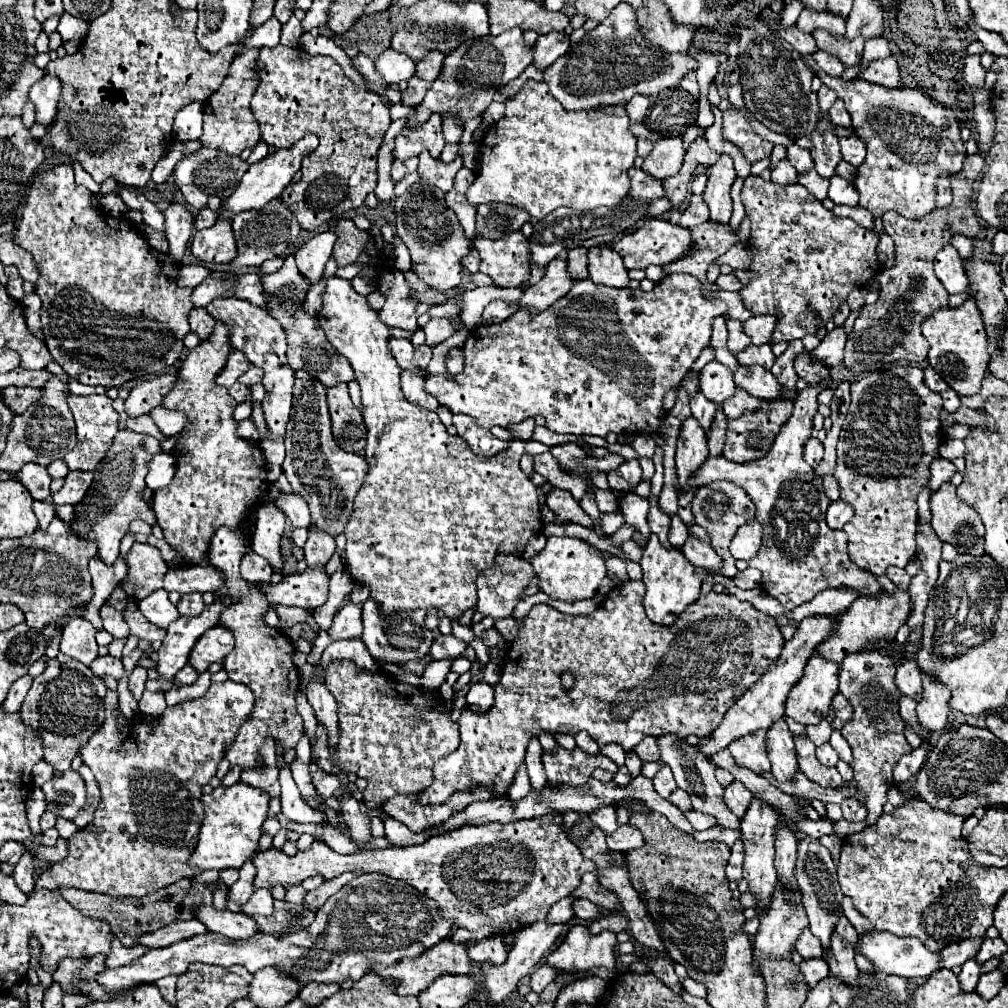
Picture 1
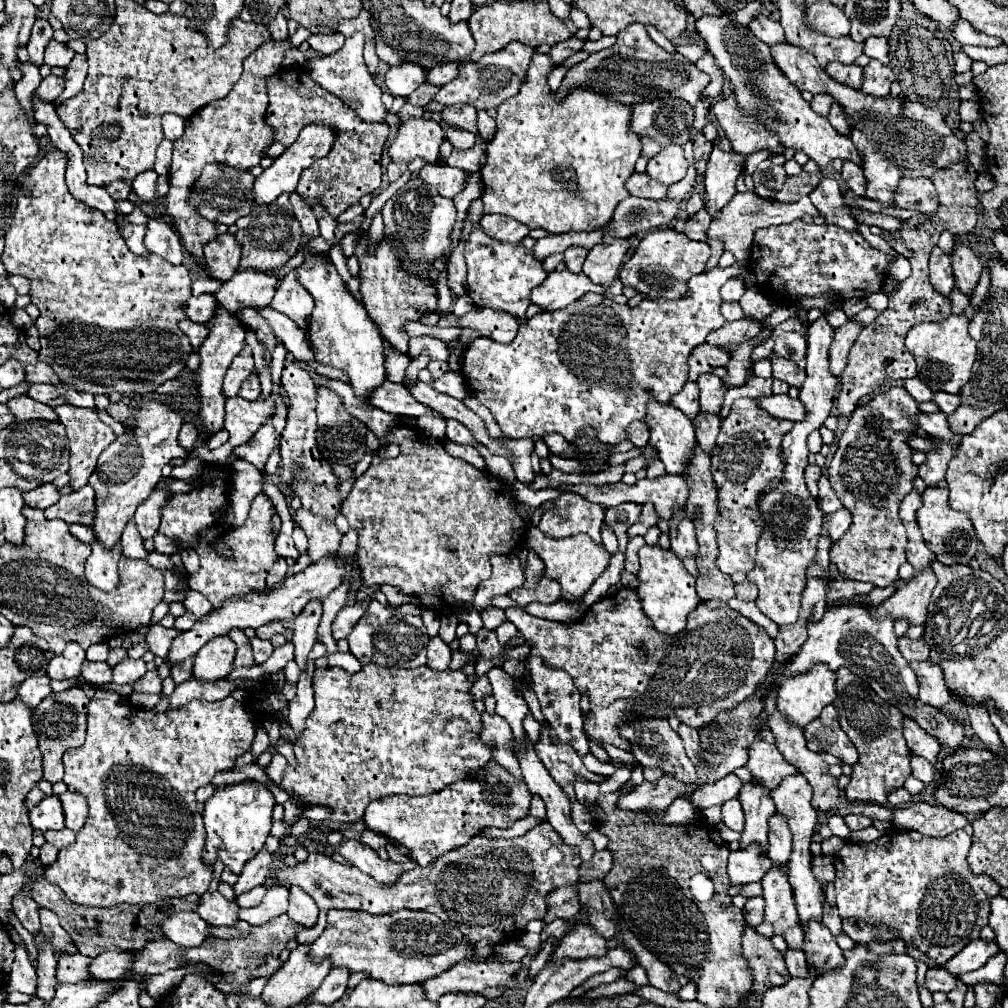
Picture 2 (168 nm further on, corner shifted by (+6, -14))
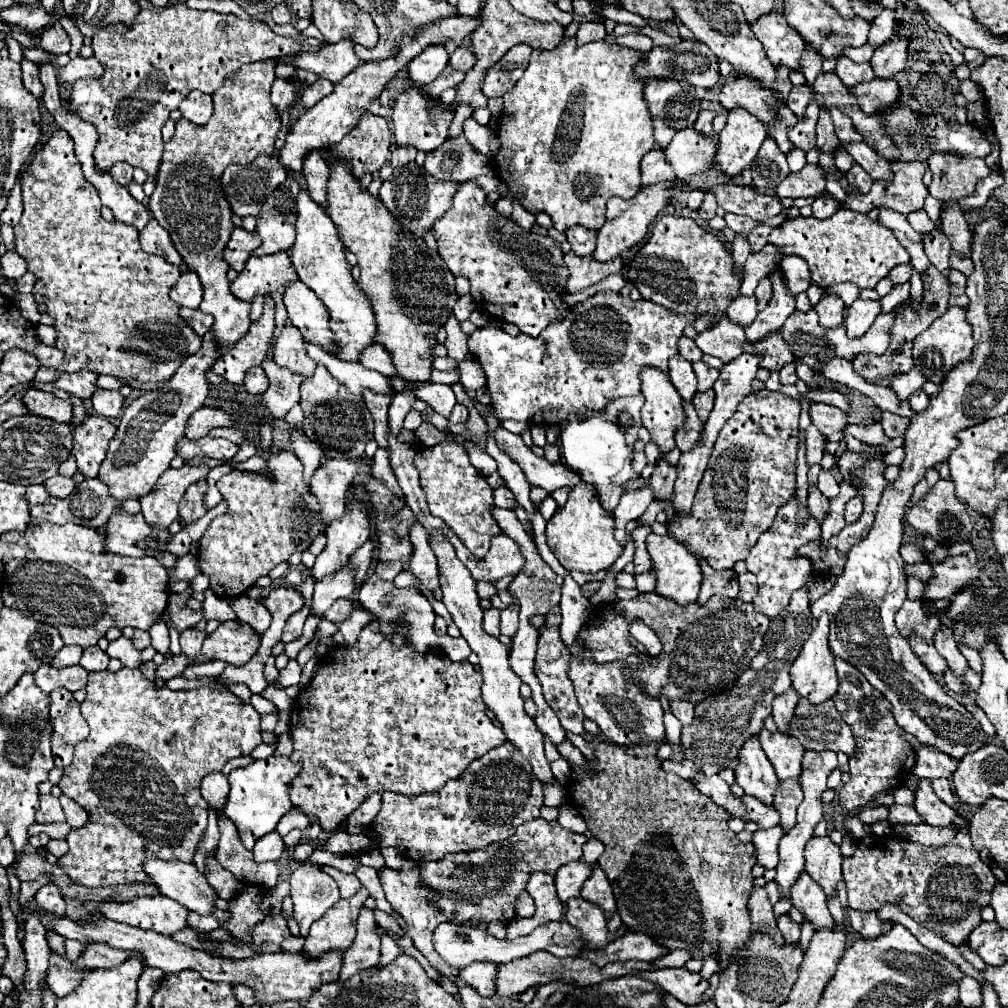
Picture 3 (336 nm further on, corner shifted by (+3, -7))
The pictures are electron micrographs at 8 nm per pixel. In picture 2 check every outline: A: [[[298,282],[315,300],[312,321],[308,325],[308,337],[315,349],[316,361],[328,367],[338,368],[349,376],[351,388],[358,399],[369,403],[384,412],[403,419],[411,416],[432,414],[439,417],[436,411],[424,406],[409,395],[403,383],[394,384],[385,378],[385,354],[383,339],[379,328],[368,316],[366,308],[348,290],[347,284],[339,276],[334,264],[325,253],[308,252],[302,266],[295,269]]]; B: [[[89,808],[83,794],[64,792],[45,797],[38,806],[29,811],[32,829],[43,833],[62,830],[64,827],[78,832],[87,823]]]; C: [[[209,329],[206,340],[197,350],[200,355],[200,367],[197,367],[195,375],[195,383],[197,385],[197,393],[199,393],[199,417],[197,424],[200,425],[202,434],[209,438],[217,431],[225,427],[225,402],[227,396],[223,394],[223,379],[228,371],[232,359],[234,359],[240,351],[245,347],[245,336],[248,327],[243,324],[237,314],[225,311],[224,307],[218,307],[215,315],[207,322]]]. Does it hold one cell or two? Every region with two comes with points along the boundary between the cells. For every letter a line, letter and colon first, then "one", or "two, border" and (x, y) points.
A: two, border (385, 381), (367, 396), (369, 402)
B: two, border (59, 795), (58, 799), (62, 808), (65, 826)
C: one

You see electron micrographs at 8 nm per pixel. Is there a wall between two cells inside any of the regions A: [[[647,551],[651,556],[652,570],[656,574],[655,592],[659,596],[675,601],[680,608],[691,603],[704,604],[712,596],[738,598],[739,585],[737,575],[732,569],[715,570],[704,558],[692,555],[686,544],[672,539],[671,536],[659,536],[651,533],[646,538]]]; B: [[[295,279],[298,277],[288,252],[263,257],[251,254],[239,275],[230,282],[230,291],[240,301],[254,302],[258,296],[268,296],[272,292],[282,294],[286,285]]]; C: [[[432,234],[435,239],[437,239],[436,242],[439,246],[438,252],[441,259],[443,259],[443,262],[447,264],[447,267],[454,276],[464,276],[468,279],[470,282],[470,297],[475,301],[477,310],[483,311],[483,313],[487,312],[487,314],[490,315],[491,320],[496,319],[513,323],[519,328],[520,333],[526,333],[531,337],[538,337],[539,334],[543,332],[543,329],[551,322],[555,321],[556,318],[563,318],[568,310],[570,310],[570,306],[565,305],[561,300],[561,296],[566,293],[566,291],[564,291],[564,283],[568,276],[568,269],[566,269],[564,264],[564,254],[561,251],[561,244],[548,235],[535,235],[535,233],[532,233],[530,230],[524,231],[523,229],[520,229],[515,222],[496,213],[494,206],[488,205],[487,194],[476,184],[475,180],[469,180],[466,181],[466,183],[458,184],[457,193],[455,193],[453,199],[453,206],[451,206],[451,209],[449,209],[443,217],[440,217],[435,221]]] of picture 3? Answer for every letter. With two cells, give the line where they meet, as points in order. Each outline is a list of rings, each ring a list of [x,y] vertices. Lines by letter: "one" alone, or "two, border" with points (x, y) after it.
A: two, border (698, 558), (702, 578), (696, 598), (697, 601)
B: one
C: one

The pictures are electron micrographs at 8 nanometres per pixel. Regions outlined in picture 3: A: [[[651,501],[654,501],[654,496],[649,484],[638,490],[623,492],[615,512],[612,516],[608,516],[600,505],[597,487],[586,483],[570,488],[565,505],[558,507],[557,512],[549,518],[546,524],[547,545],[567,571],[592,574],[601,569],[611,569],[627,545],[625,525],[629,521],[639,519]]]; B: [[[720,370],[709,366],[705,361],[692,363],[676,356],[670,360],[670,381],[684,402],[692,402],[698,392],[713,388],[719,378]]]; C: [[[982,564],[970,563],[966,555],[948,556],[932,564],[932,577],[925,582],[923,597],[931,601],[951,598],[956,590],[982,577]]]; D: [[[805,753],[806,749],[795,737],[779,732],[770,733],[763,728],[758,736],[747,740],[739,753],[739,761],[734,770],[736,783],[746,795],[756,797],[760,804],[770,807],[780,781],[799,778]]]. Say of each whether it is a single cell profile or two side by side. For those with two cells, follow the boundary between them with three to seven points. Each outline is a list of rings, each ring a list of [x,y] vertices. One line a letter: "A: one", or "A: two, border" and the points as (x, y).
A: two, border (612, 516), (614, 538), (623, 547)
B: two, border (692, 364), (692, 370), (697, 379), (696, 388), (698, 391)
C: one
D: two, border (757, 736), (756, 738), (766, 758), (770, 762), (775, 775), (780, 780)

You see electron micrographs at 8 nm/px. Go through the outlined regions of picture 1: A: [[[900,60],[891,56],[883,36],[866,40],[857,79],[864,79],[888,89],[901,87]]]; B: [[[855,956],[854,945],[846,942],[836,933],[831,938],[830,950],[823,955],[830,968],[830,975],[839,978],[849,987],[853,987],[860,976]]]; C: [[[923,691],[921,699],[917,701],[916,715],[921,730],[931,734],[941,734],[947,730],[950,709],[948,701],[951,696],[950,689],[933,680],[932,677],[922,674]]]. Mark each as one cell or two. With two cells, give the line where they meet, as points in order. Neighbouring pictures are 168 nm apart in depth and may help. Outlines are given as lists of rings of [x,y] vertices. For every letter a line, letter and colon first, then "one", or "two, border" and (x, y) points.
A: two, border (890, 55), (875, 59), (863, 72), (863, 78)
B: one
C: one

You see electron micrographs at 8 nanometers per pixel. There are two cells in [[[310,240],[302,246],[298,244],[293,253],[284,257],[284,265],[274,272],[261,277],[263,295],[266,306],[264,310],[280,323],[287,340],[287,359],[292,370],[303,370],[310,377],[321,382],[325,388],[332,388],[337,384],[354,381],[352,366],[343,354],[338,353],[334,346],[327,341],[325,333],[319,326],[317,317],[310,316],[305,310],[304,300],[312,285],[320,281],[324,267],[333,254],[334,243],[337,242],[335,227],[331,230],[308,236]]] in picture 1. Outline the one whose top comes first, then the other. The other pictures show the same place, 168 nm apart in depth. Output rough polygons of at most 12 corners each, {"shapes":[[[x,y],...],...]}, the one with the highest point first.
{"shapes":[[[335,227],[295,249],[295,262],[314,285],[337,242]],[[295,262],[261,277],[264,310],[280,323],[292,370],[325,388],[352,366],[305,310],[312,285]]]}

